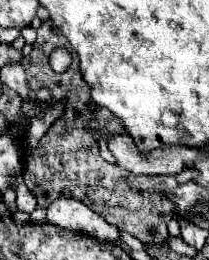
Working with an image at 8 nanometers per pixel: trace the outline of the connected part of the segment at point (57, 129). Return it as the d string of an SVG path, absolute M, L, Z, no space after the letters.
M51 19L41 21L37 29L37 41L33 43L31 55L23 57L21 65L27 73L29 87L33 91L39 91L41 87L49 87L53 93L53 101L67 97L67 107L61 119L57 119L51 129L45 133L43 141L39 143L37 149L25 149L25 171L23 179L29 191L37 197L39 207L49 207L55 199L61 197L63 189L69 189L75 199L103 215L103 219L139 241L145 243L165 243L169 237L167 233L167 223L173 219L173 203L157 193L147 189L143 185L139 175L125 173L121 167L111 167L101 155L99 155L99 145L97 139L91 135L91 129L87 125L87 101L89 101L89 85L85 85L79 65L77 65L77 55L73 53L73 63L65 73L53 73L49 67L49 55L55 47L65 47L69 41L55 31L55 25Z

